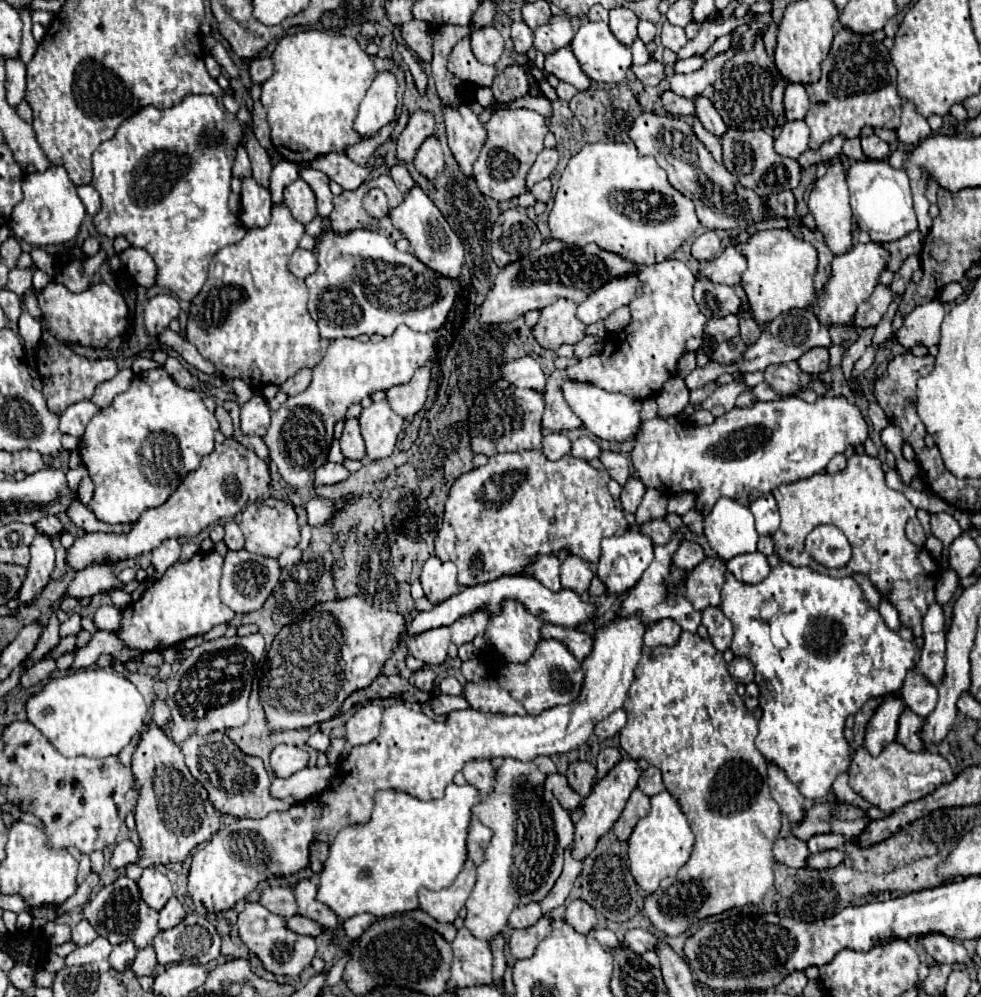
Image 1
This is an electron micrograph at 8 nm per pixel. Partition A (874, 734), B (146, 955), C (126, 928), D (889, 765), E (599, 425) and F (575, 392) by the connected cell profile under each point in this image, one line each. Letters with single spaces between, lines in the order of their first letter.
A
B
C
D
E F

